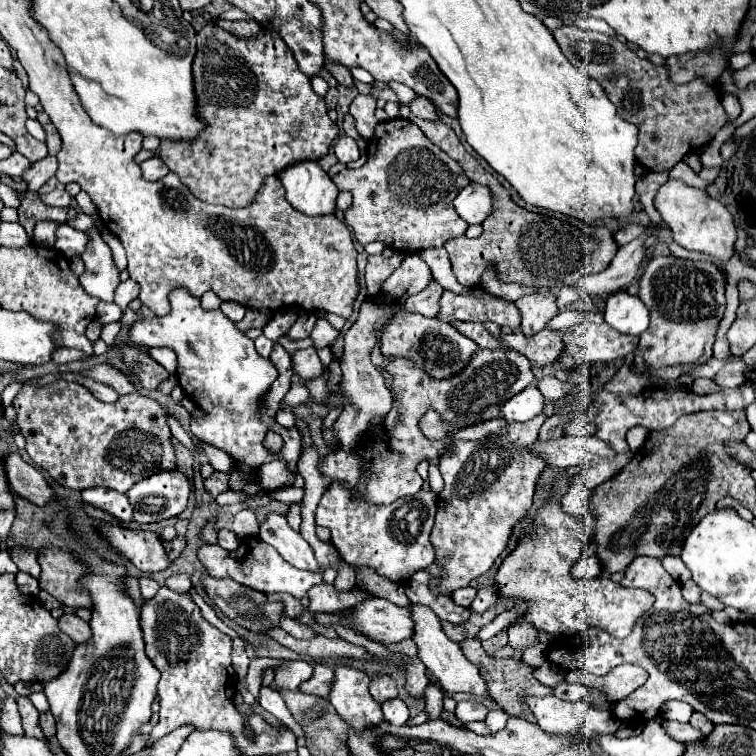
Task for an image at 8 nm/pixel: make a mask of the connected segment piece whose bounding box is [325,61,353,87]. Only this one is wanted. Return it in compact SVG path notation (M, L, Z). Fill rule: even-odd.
M325 61L325 67L327 67L327 69L331 69L333 77L335 77L339 83L343 83L343 85L347 85L347 87L351 87L351 85L353 85L353 77L351 77L351 71L347 71L347 67L333 65L331 61Z

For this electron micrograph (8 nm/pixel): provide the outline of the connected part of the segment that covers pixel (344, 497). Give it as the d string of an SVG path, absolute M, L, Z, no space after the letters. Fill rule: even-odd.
M331 483L317 507L315 523L331 531L331 543L349 565L371 567L377 575L403 585L415 571L435 563L435 549L429 541L435 511L437 499L431 491L401 497L391 505L369 505L357 501L355 491L345 489L341 483Z

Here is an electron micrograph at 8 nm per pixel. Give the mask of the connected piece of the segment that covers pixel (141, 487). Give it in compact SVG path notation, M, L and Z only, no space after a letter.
M179 469L151 475L127 491L133 519L139 525L177 517L185 509L189 495L189 479Z

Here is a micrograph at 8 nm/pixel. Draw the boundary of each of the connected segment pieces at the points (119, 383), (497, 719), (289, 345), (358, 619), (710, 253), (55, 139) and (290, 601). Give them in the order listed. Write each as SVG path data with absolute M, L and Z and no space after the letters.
M107 364L97 365L90 369L85 369L81 371L79 375L111 386L120 395L136 392L134 384L130 382L123 373Z
M491 711L491 713L487 715L485 723L487 723L487 727L489 727L491 731L501 731L501 729L507 725L507 713L503 713L503 711Z
M282 336L279 339L279 343L286 349L290 354L294 353L299 349L304 349L307 347L313 347L313 341L311 341L310 337L304 338L298 341L288 340L285 336Z
M373 597L367 603L355 607L349 615L319 613L317 619L327 627L333 623L345 625L381 643L399 643L403 639L411 639L415 631L415 623L407 609L401 609L379 597Z
M669 179L655 197L655 207L661 213L663 221L673 233L677 245L687 251L697 251L707 257L713 257L715 263L725 263L735 255L737 231L733 223L733 215L715 199L711 199L703 189L695 189L685 185L679 179Z
M41 111L39 115L37 115L37 121L43 125L43 129L45 129L45 133L47 133L47 147L49 147L49 155L57 155L59 153L59 149L61 149L61 137L59 137L59 133L57 133L57 129L53 127L53 123L51 123L51 119Z
M285 593L285 597L281 597L281 603L285 605L285 611L287 611L287 615L289 615L291 619L295 619L299 613L305 611L305 607L301 607L301 605L297 603L297 599L291 597L291 595L287 595L287 593Z

